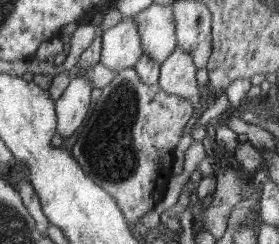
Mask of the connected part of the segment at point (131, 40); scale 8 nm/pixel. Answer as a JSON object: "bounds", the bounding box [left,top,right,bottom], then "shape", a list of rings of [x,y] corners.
{"bounds":[99,17,143,72],"shape":[[[124,17],[120,23],[104,31],[101,37],[99,62],[113,72],[134,67],[143,54],[134,17]]]}

